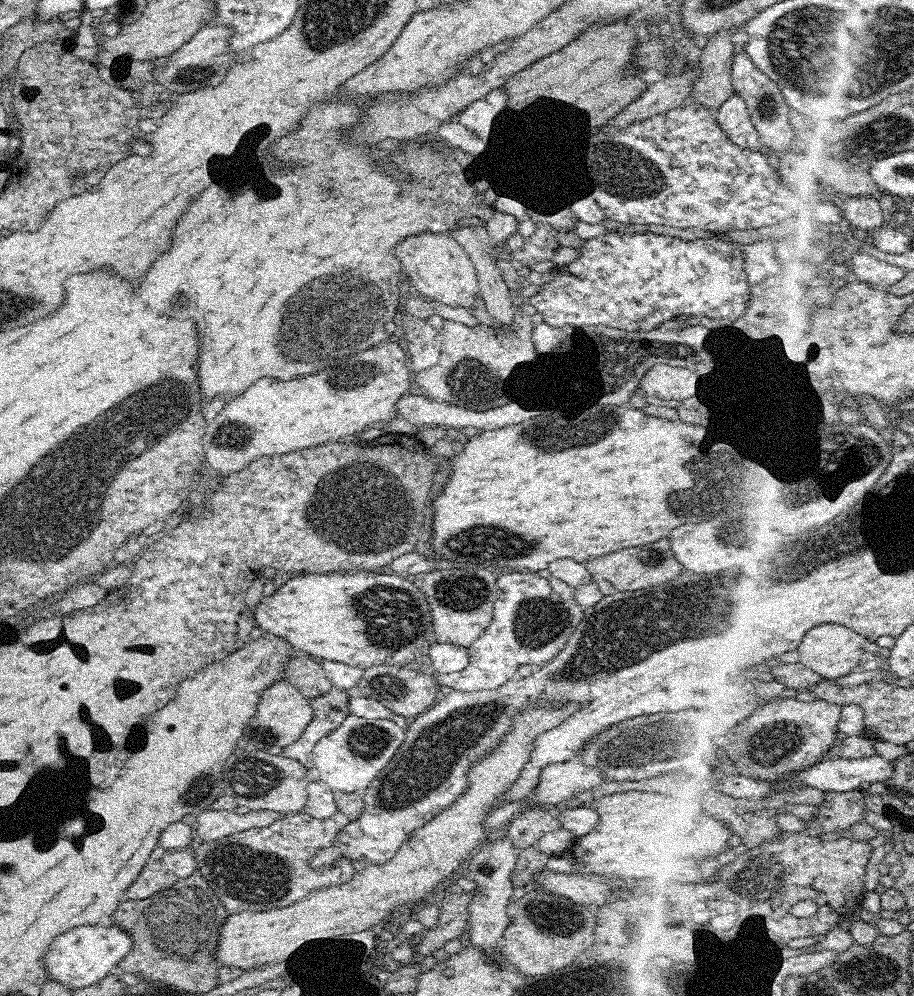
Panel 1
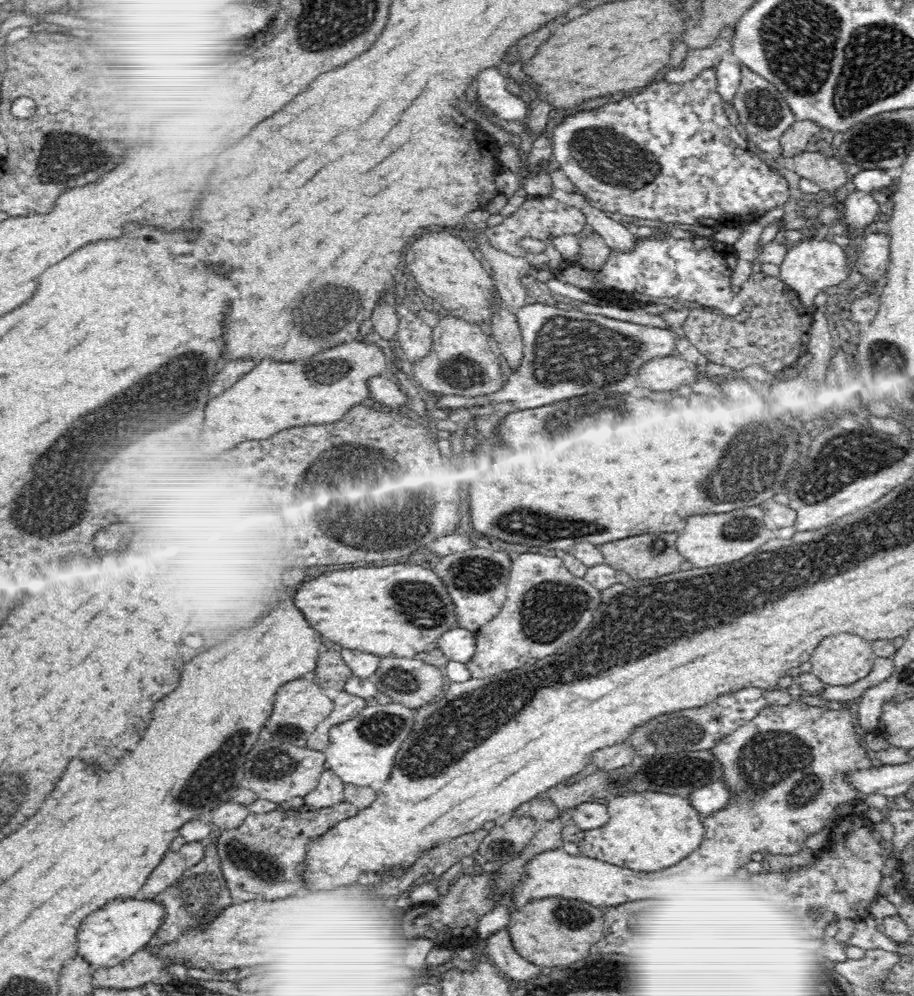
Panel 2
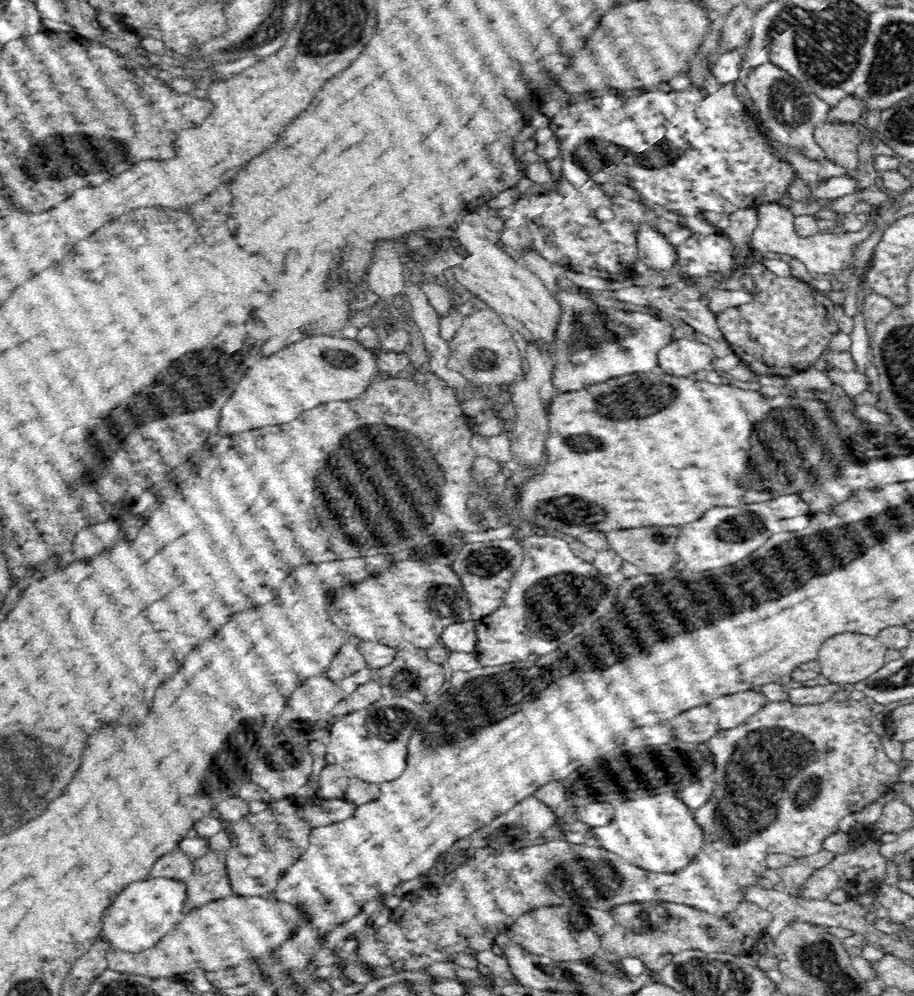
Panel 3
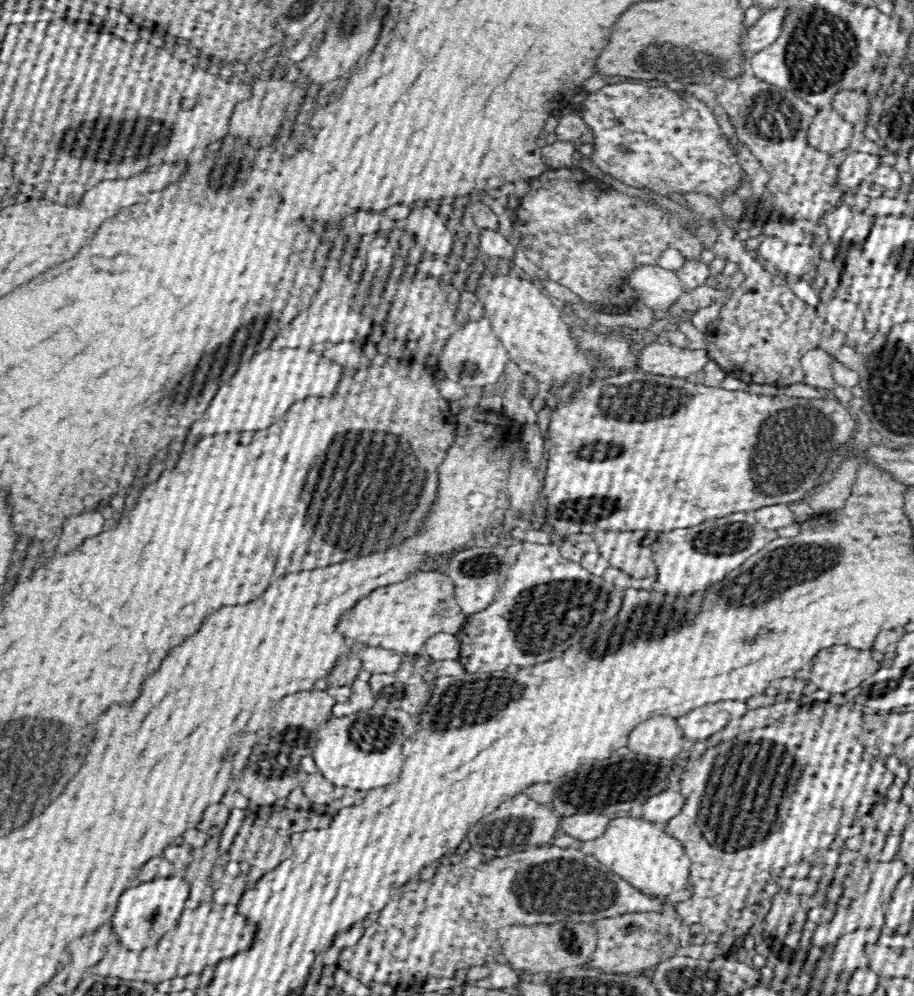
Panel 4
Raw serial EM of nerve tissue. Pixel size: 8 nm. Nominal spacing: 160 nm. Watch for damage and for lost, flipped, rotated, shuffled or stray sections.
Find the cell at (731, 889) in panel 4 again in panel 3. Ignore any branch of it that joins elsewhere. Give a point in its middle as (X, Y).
(787, 779)

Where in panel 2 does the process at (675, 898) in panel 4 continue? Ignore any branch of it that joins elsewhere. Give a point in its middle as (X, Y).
(647, 832)

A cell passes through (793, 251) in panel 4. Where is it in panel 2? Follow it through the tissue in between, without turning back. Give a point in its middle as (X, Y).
(810, 267)

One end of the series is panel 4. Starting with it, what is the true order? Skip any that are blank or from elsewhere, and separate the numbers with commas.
4, 3, 2, 1

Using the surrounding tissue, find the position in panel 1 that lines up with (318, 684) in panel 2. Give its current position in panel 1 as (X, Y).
(307, 694)

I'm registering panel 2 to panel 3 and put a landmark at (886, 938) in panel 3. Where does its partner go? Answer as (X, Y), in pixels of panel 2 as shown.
(881, 944)

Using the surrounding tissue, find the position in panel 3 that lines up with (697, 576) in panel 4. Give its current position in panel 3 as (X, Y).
(711, 568)

